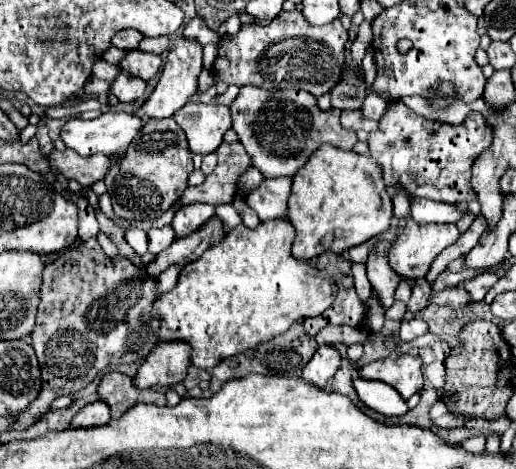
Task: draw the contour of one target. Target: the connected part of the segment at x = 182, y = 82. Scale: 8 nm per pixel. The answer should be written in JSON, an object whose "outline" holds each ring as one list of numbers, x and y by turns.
{"outline":[[179,37,165,57,165,67,163,67,163,73,161,73,161,79,159,79,155,91,139,107,137,117,149,117,149,119,157,119,157,121,165,119,165,117,173,117,175,111,179,111,197,91,197,77,203,69,201,53,203,53,203,47,197,41,187,41,185,37]]}

